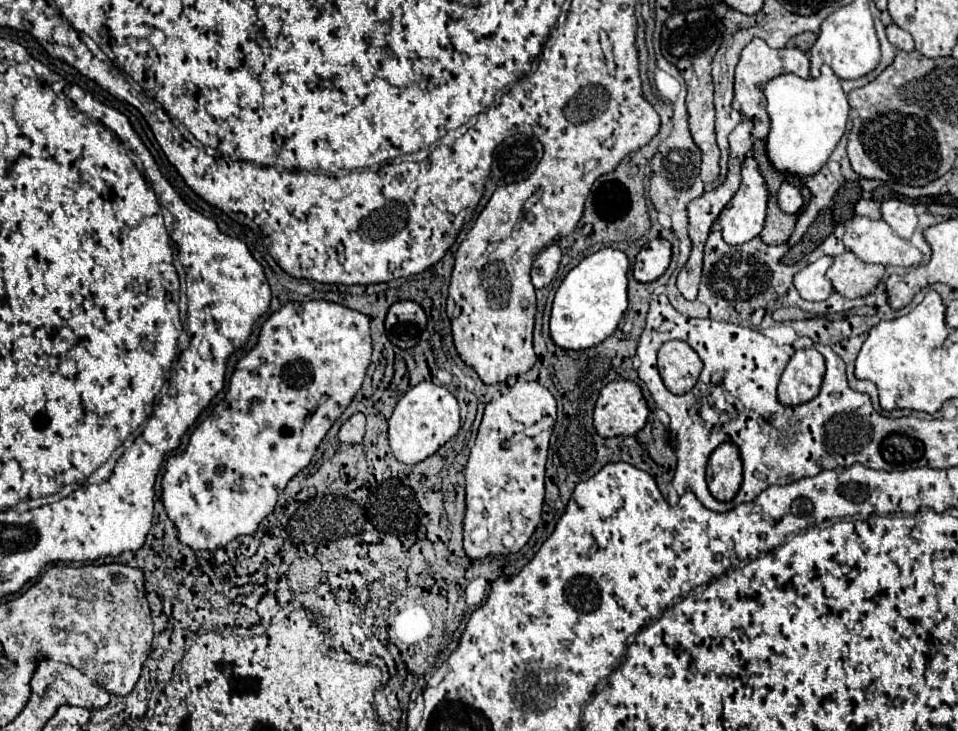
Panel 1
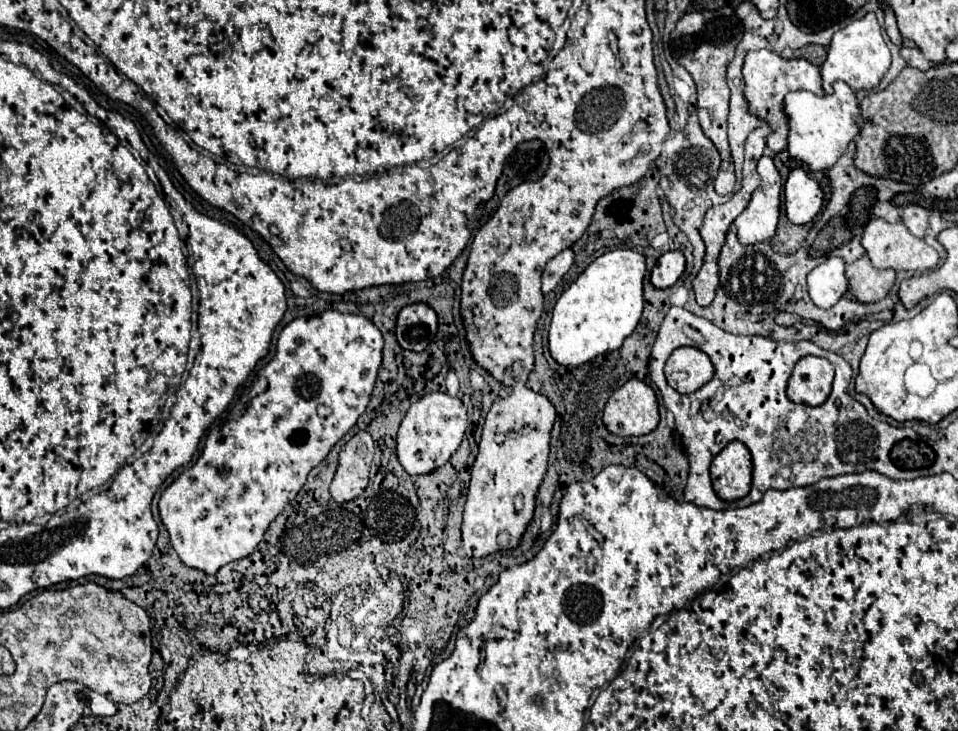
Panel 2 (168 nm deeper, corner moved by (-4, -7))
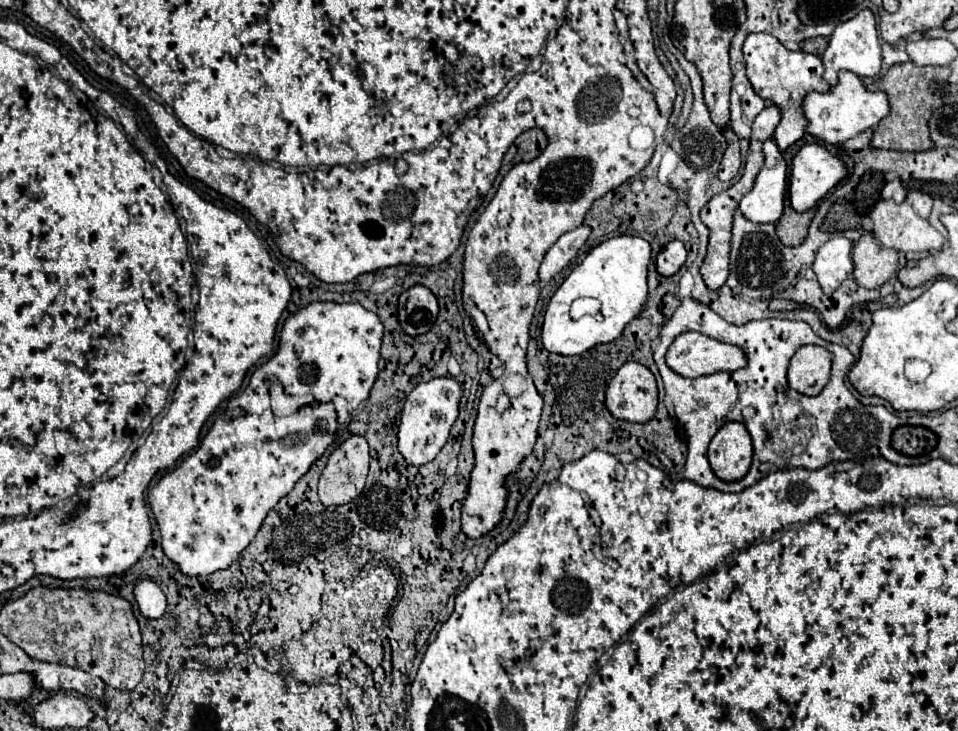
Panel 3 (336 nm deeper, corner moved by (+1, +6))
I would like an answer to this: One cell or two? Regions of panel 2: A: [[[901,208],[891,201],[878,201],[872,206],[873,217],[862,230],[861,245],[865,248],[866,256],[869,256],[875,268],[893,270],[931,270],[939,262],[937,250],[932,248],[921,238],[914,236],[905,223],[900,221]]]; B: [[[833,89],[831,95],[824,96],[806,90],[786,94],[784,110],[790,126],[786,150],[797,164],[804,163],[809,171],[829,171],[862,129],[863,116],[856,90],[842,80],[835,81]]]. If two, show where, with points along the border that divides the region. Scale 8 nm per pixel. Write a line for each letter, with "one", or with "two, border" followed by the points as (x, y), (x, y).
A: two, border (873, 216), (882, 217), (890, 222), (899, 221)
B: one

